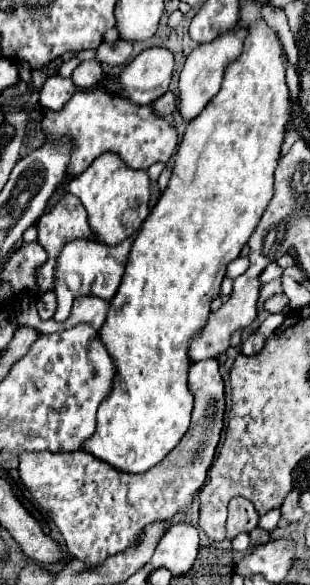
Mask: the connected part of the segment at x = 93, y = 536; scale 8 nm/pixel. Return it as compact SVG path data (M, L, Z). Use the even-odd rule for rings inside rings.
M215 359L191 365L189 389L195 395L195 409L183 441L179 441L159 465L145 473L119 473L87 451L43 451L23 453L19 457L19 477L23 485L59 527L73 559L85 565L99 565L103 559L135 545L145 525L153 521L171 521L177 513L189 511L195 493L207 481L223 429L225 385Z

